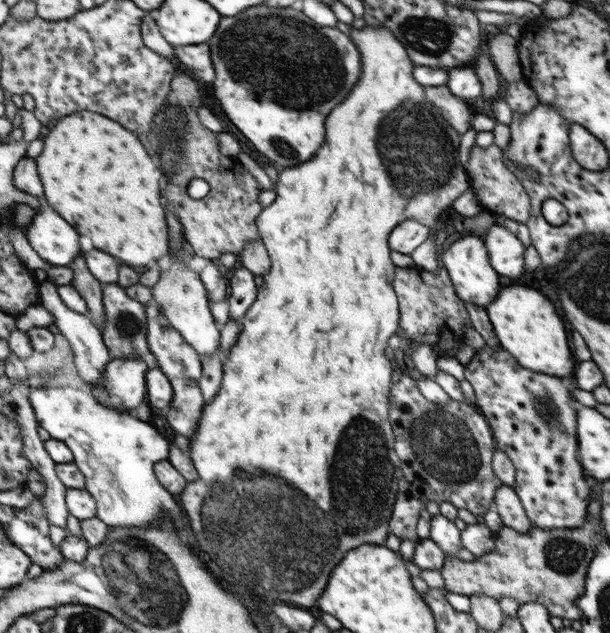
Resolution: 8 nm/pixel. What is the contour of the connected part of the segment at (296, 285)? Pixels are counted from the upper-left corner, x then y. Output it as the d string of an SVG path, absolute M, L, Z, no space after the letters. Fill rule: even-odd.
M376 25L364 26L361 29L352 27L349 36L360 52L361 76L353 85L349 96L337 108L331 110L325 122L327 136L323 146L317 150L317 154L309 162L279 172L277 184L274 186L276 198L259 213L256 225L273 268L263 275L263 285L258 287L255 302L239 320L242 329L236 344L231 347L223 363L219 393L211 402L204 403L198 429L194 438L191 438L190 457L194 462L198 479L187 482L181 494L177 496L185 510L187 526L191 524L191 528L188 528L189 534L195 532L201 550L207 552L209 560L217 564L221 572L229 572L235 582L253 590L257 596L277 598L279 603L287 602L292 606L306 609L317 605L322 591L327 586L327 580L317 580L315 576L267 576L267 574L317 574L319 578L327 578L331 570L339 564L337 560L341 560L347 550L353 550L364 544L385 544L387 534L390 532L389 521L394 510L393 506L399 495L398 484L399 479L402 478L402 462L394 449L394 434L388 417L389 390L398 375L389 358L385 358L387 340L398 334L400 330L400 306L393 288L396 266L393 266L389 258L389 252L392 252L387 244L389 234L398 224L409 218L416 219L417 222L427 226L430 229L429 238L414 251L412 258L416 266L435 272L441 266L435 252L437 220L445 218L448 210L453 208L453 201L470 186L468 175L459 161L462 136L449 125L449 122L445 122L437 107L427 102L425 87L413 78L415 64L410 60L401 41L383 25L380 28ZM371 164L377 168L377 172L371 172ZM323 512L325 512L325 518L331 520L331 524L323 524L325 522Z

